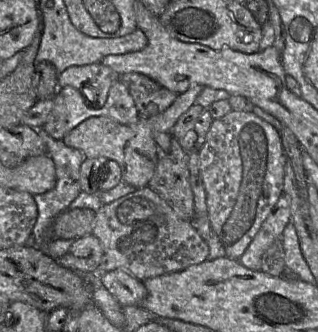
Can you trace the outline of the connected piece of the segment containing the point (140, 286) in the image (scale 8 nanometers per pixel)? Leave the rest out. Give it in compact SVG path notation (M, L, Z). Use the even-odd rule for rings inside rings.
M122 270L104 273L101 282L121 306L141 306L147 296L144 283Z

